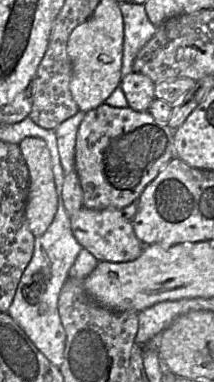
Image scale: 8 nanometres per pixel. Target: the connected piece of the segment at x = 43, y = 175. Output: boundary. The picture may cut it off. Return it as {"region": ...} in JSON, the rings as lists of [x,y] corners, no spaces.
{"region":[[[26,137],[18,146],[30,177],[25,216],[30,231],[37,238],[51,225],[58,210],[51,155],[40,138]]]}

